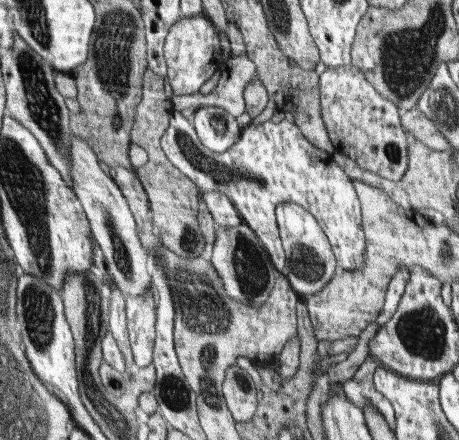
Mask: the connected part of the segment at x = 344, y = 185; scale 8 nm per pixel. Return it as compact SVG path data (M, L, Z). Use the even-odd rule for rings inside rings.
M174 111L169 121L168 129L160 139L160 146L166 158L176 168L187 175L200 188L200 191L220 191L234 203L240 218L256 234L260 244L270 255L272 264L280 274L288 274L287 255L283 250L283 242L279 234L276 209L283 203L300 204L308 212L315 215L323 231L327 232L331 247L334 248L340 266L346 270L359 269L363 265L363 254L366 250L366 240L363 230L361 204L352 180L346 172L336 164L328 151L312 146L295 123L285 119L278 124L267 121L258 125L250 123L244 128L240 141L236 146L222 153L212 152L204 147L195 132L195 127L188 122L180 111Z

